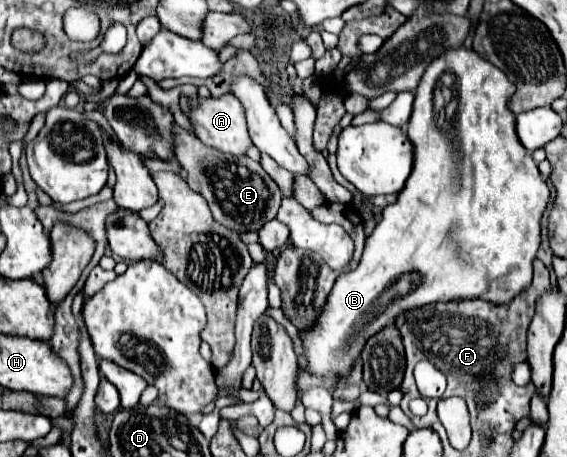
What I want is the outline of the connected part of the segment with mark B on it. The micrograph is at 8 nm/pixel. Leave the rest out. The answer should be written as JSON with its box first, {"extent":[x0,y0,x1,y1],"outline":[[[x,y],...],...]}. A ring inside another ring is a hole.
{"extent":[300,48,550,376],"outline":[[[452,48],[426,68],[422,82],[414,92],[414,108],[406,126],[406,134],[414,146],[414,164],[406,188],[398,194],[394,204],[384,208],[374,232],[366,238],[360,266],[354,272],[340,274],[336,280],[316,326],[312,326],[310,332],[300,332],[306,348],[306,370],[302,370],[302,376],[308,370],[328,370],[346,376],[360,356],[364,342],[408,308],[466,298],[504,304],[530,286],[532,260],[540,246],[540,222],[550,202],[550,188],[542,180],[538,166],[528,156],[524,144],[518,142],[516,116],[508,108],[512,92],[516,92],[516,86],[512,86],[506,74],[472,48]],[[444,72],[452,72],[458,86],[458,110],[452,120],[452,132],[442,132],[436,126],[434,112],[432,88]],[[406,272],[420,272],[422,284],[414,292],[380,308],[378,300],[384,290]]]}

